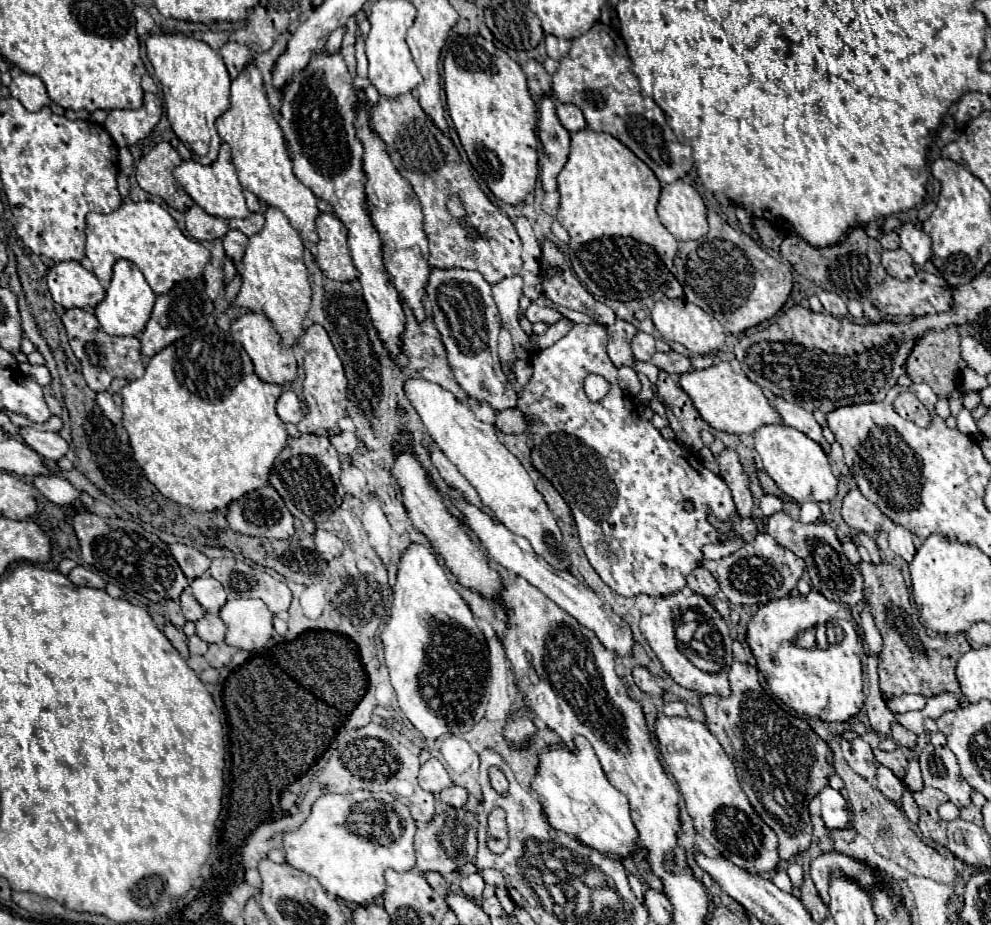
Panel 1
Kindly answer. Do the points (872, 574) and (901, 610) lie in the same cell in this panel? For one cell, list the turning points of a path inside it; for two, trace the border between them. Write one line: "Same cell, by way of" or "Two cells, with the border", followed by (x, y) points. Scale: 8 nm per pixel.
Same cell, by way of (877, 591), (897, 611)

